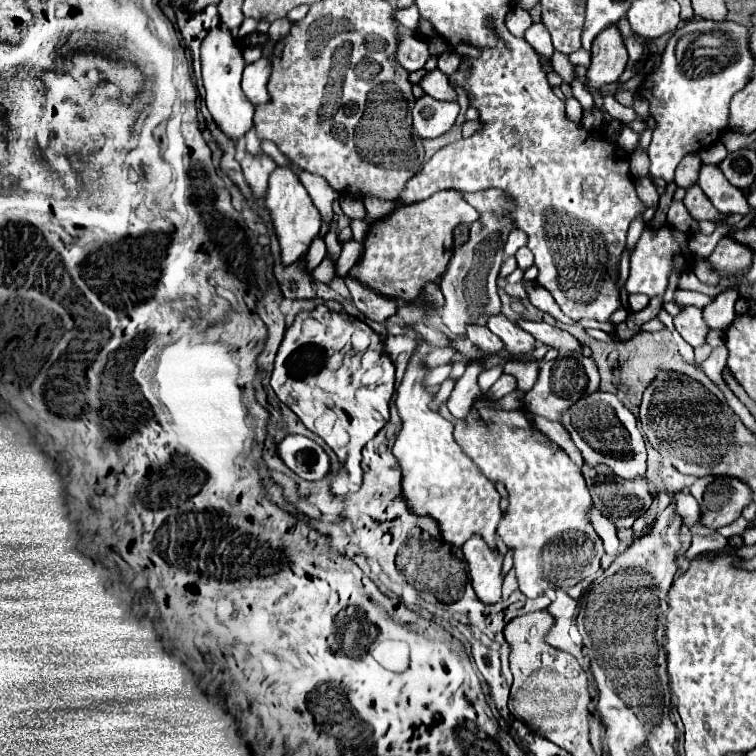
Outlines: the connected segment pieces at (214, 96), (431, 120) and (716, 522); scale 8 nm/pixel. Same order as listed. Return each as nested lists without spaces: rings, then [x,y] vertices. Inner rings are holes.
[[[219,25],[211,27],[201,43],[201,75],[205,85],[205,103],[213,115],[213,121],[235,141],[249,131],[255,111],[241,89],[241,73],[245,65],[247,63],[243,59],[243,51],[231,31],[225,31]]]
[[[423,95],[413,107],[413,127],[423,139],[433,139],[447,133],[459,115],[459,105],[449,101],[431,99]]]
[[[699,477],[691,485],[691,495],[703,511],[703,525],[719,529],[741,517],[743,507],[751,503],[751,487],[731,477]]]

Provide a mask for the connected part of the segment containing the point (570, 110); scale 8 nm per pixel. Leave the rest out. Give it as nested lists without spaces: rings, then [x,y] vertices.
[[[567,99],[565,101],[565,105],[567,105],[567,115],[569,115],[569,119],[573,119],[575,123],[581,123],[581,119],[583,119],[583,109],[581,109],[581,105],[577,103],[577,99]]]

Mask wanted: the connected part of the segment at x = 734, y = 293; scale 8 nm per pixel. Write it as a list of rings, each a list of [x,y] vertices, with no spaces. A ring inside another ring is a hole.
[[[733,275],[729,279],[733,279],[735,285],[727,287],[723,293],[717,295],[717,299],[713,303],[709,303],[703,309],[703,319],[713,329],[723,329],[723,327],[727,327],[727,325],[733,323],[733,315],[735,315],[733,305],[739,299],[739,287],[737,287],[737,283],[743,279],[743,275]]]

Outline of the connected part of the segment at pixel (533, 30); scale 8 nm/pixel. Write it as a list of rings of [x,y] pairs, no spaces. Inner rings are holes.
[[[539,21],[539,23],[533,23],[527,33],[525,33],[525,41],[541,55],[545,57],[551,57],[553,55],[553,45],[551,45],[551,35],[547,31],[547,27]]]

